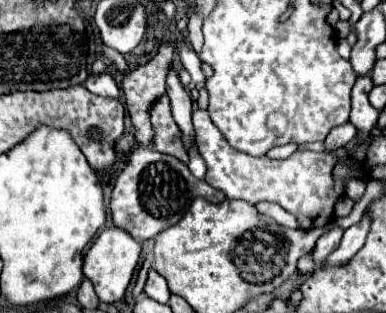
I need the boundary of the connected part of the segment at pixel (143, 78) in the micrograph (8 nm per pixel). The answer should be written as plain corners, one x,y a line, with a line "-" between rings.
170,40
170,42
162,42
156,58
152,58
148,64
144,66
138,66
136,70
128,72
124,76
124,82
122,82
122,92
126,96
126,108
130,112
130,118
132,118
132,124
136,128
136,140
144,146
150,146
150,140
152,140
152,126
150,126
150,120
148,120
148,108
150,104
164,94
164,88
166,88
166,78
170,74
170,66
172,66
172,60
174,60
174,54
176,54
176,40

